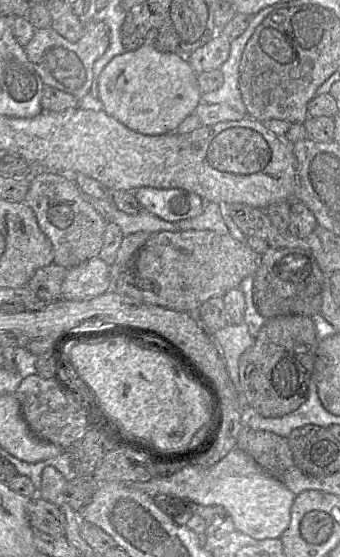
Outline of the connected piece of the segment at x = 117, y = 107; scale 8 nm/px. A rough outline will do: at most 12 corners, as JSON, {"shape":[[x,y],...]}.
{"shape":[[151,29],[98,79],[99,106],[144,135],[173,133],[202,102],[187,57]]}

